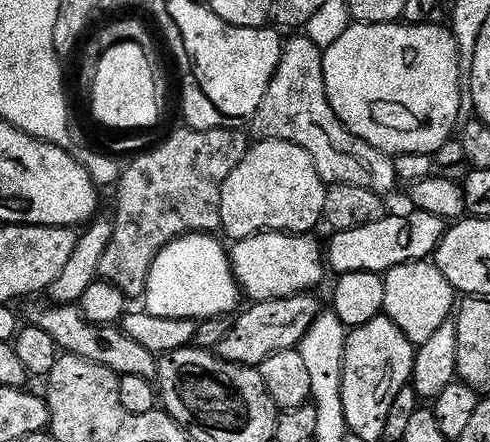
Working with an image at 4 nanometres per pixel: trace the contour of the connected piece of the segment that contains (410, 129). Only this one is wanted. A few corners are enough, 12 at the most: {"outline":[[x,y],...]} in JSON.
{"outline":[[352,22],[323,51],[333,113],[389,156],[460,126],[459,46]]}

